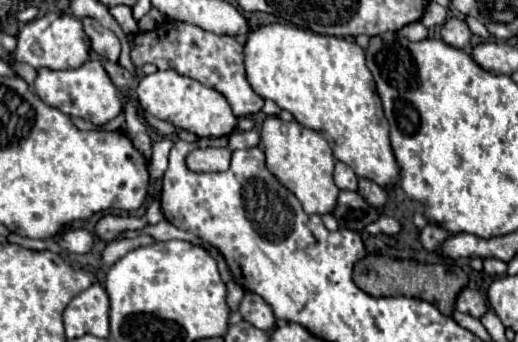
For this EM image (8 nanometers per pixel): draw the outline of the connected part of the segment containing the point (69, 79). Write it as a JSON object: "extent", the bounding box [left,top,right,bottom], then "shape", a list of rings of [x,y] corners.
{"extent":[34,60,122,124],"shape":[[[88,60],[74,70],[40,68],[36,72],[38,74],[34,80],[34,92],[42,98],[42,102],[60,108],[68,116],[90,120],[94,124],[104,124],[122,112],[122,100],[118,96],[118,90],[100,60]]]}

